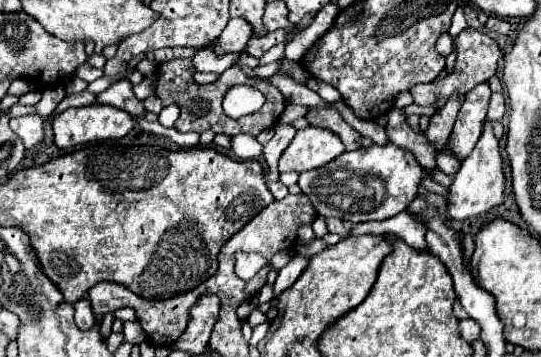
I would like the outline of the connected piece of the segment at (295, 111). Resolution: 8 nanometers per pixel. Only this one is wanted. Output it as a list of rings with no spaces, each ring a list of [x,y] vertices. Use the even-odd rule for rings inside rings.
[[[288,104],[286,110],[280,114],[280,124],[292,124],[296,118],[304,118],[308,114],[310,106],[298,106],[298,104]]]

